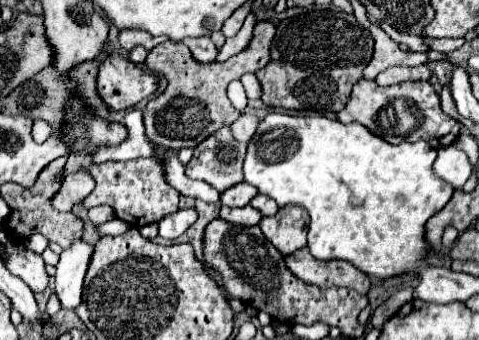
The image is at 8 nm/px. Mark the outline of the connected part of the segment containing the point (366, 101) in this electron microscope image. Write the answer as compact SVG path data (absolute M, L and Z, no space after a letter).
M361 79L353 87L347 107L337 113L337 119L341 123L361 123L391 145L399 145L403 141L429 141L429 145L439 149L451 145L459 135L459 123L441 111L439 95L429 81L407 81L391 87L379 87L375 81Z

